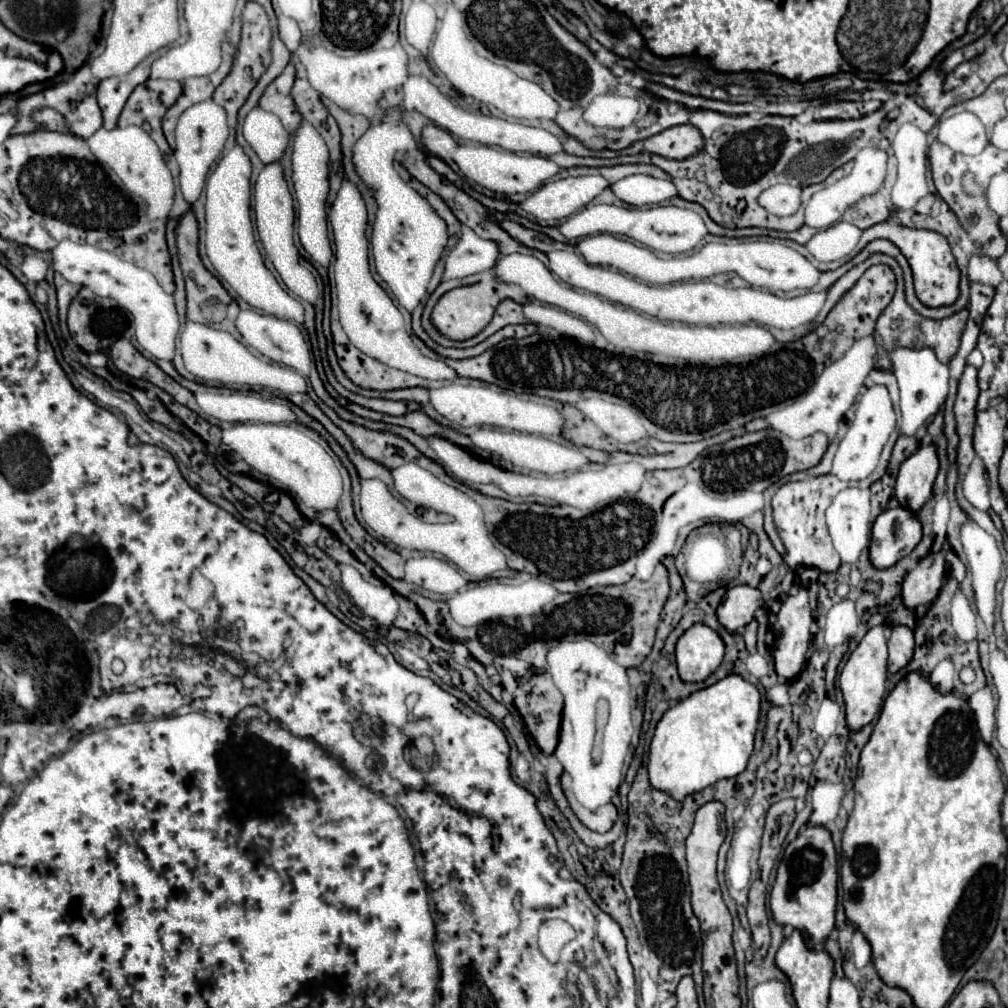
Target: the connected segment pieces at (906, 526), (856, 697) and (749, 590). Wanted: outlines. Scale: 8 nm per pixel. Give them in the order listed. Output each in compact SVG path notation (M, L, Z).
M885 508L873 524L873 536L869 546L873 566L893 566L899 558L907 556L919 544L921 536L923 528L919 516L911 512L911 508Z
M879 624L867 630L867 634L851 652L849 660L845 662L839 674L839 686L847 708L847 724L851 730L859 730L875 718L883 702L885 680L887 680L887 632L885 626Z
M739 584L727 588L727 594L717 608L717 618L729 632L739 632L745 624L749 624L755 618L755 610L761 604L763 600L757 588Z

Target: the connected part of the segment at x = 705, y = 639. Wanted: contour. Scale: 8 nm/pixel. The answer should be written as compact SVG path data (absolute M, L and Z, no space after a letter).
M693 624L677 640L677 668L685 682L701 682L717 670L725 654L721 636L707 624Z

